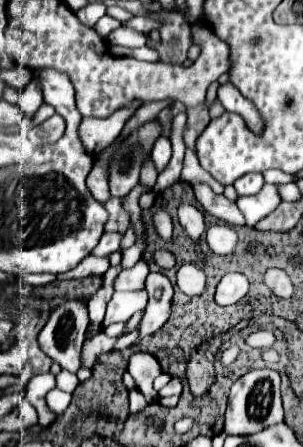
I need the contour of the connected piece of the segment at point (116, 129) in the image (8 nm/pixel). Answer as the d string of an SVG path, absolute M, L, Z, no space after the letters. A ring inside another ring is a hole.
M131 105L127 109L119 109L115 115L107 117L107 119L91 119L91 117L83 117L81 121L81 127L79 127L79 135L81 135L81 141L87 149L87 153L91 155L97 155L101 153L107 145L111 145L117 135L121 133L125 121L131 117L131 113L139 107L137 105Z

